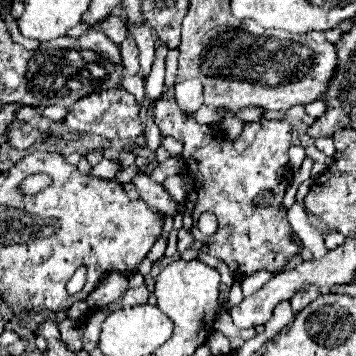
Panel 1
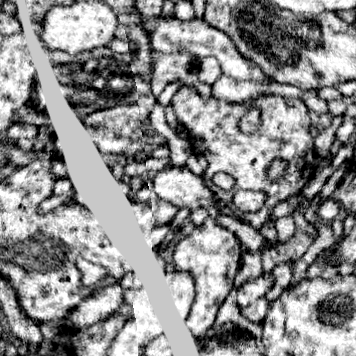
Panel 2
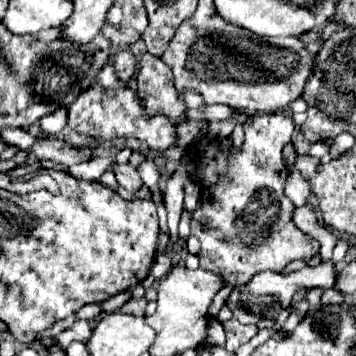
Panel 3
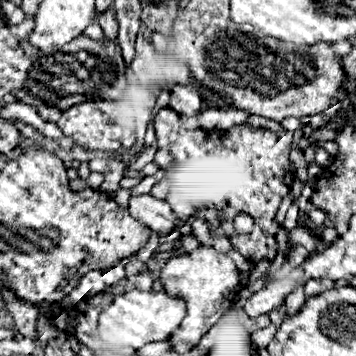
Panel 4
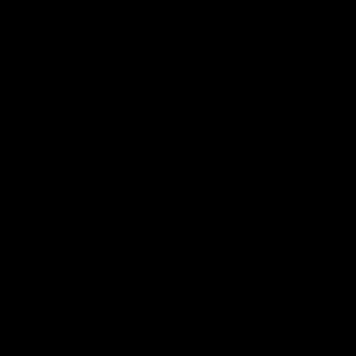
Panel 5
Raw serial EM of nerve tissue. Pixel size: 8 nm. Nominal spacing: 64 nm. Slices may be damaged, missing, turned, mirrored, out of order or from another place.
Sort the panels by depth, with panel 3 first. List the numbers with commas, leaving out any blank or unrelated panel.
3, 1, 4, 2

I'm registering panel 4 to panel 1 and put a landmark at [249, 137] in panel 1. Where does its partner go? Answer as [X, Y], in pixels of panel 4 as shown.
[241, 146]

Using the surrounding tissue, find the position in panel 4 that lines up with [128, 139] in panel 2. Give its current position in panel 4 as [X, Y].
[108, 138]

